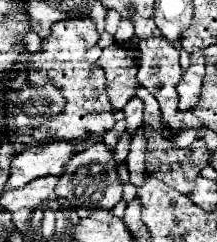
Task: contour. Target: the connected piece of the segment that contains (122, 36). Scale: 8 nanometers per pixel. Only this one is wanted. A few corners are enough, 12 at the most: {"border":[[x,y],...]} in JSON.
{"border":[[121,18],[114,39],[125,43],[134,36],[134,27]]}

